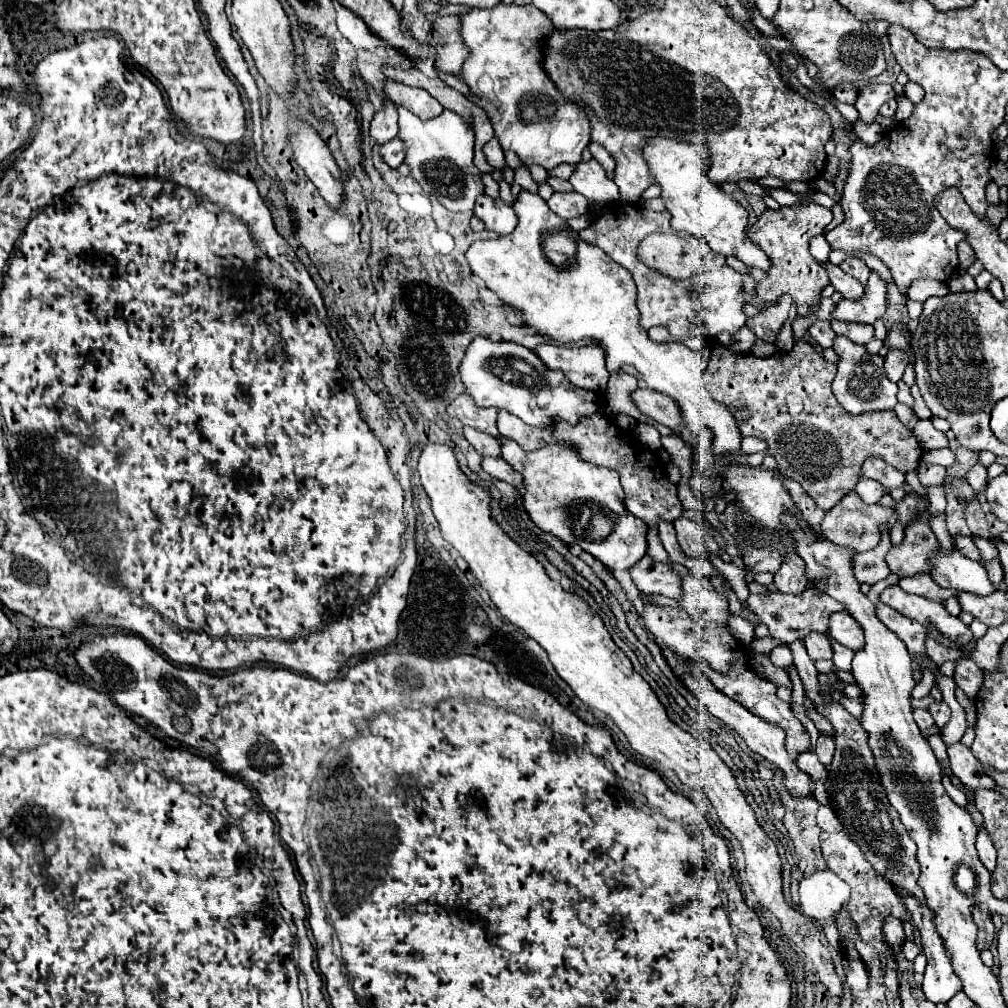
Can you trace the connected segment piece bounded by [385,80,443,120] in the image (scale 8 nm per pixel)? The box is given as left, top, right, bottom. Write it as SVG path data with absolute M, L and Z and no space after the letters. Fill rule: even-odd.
M387 80L385 82L385 92L391 96L393 102L397 102L399 106L405 106L407 110L411 110L421 120L437 118L443 112L441 104L419 88L411 88L411 86L405 86L401 82Z

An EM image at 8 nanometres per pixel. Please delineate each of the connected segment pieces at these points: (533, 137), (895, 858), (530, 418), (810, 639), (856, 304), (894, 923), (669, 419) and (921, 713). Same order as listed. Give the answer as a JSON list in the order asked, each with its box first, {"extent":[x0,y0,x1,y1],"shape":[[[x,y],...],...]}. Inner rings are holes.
[{"extent":[459,2,591,170],"shape":[[[499,2],[489,10],[471,8],[469,12],[459,14],[459,18],[461,18],[461,40],[469,50],[469,56],[461,66],[461,80],[469,86],[471,102],[487,112],[501,148],[505,152],[513,150],[515,154],[519,154],[527,166],[539,164],[545,170],[551,170],[563,162],[579,164],[581,152],[591,142],[587,112],[579,104],[569,102],[561,96],[553,80],[549,80],[549,76],[545,74],[541,62],[543,40],[555,32],[553,22],[535,6],[517,6],[503,2]]]},{"extent":[825,704,925,900],"shape":[[[829,704],[825,708],[825,716],[833,724],[835,736],[835,756],[829,766],[829,778],[825,782],[829,804],[839,822],[843,824],[845,832],[857,840],[859,848],[865,852],[867,860],[889,880],[893,886],[913,892],[919,900],[925,900],[921,888],[917,888],[917,860],[915,860],[915,844],[905,832],[895,808],[889,804],[885,788],[881,786],[881,776],[875,768],[873,752],[867,742],[869,734],[863,730],[857,718],[853,718],[841,704]]]},{"extent":[461,336,603,428],"shape":[[[483,336],[469,344],[461,362],[461,380],[473,400],[477,400],[477,406],[507,410],[537,428],[553,428],[557,420],[577,424],[579,418],[599,412],[603,404],[603,392],[577,388],[561,370],[549,370],[533,350],[515,342],[495,342]]]},{"extent":[805,632,833,660],"shape":[[[811,632],[809,636],[805,636],[805,646],[807,652],[813,660],[821,660],[821,658],[833,658],[833,648],[831,648],[831,640],[825,634],[819,632]]]},{"extent":[833,272,887,324],"shape":[[[871,272],[871,278],[865,286],[865,294],[859,300],[841,300],[835,308],[833,320],[845,322],[859,322],[859,324],[873,324],[875,320],[883,318],[887,308],[885,300],[885,282]]]},{"extent":[883,916,907,950],"shape":[[[889,916],[889,920],[885,920],[883,932],[885,932],[887,944],[891,944],[891,948],[895,948],[895,950],[901,950],[901,946],[903,946],[905,940],[907,940],[907,938],[905,938],[905,932],[903,932],[903,922]]]},{"extent":[631,388,683,430],"shape":[[[637,388],[633,394],[631,394],[631,400],[635,402],[635,406],[649,418],[653,418],[655,422],[671,428],[671,430],[677,430],[683,426],[683,414],[681,414],[681,408],[677,406],[677,402],[667,396],[667,394],[661,394],[661,392],[655,392],[655,390],[649,390],[649,388]]]},{"extent":[913,710,935,728],"shape":[[[913,710],[913,716],[915,716],[915,722],[919,728],[931,728],[935,726],[935,720],[931,718],[929,710]]]}]

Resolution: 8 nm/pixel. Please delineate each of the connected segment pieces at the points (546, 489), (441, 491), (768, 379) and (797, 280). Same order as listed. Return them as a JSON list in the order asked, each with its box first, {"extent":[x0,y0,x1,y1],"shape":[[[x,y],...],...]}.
[{"extent":[501,440,647,570],"shape":[[[501,440],[501,452],[503,452],[503,460],[507,464],[511,464],[517,472],[523,474],[525,482],[525,496],[523,496],[523,506],[529,512],[531,520],[545,532],[555,534],[557,538],[561,538],[565,544],[573,546],[581,546],[585,552],[593,554],[603,566],[607,566],[609,570],[629,570],[633,564],[637,564],[641,560],[641,556],[645,556],[647,552],[647,524],[639,518],[635,518],[633,514],[629,514],[629,510],[623,504],[623,488],[619,484],[619,476],[615,470],[609,468],[601,468],[589,462],[581,462],[579,454],[573,452],[573,448],[569,446],[545,446],[537,452],[525,452],[521,450],[521,446],[513,444],[513,440]]]},{"extent":[417,444,843,998],"shape":[[[425,444],[417,464],[417,472],[421,476],[425,492],[431,498],[433,514],[441,526],[443,538],[467,560],[469,570],[489,592],[499,612],[541,644],[541,648],[549,654],[555,672],[573,688],[573,692],[589,708],[601,710],[613,718],[619,730],[627,736],[633,750],[661,762],[662,768],[671,768],[685,786],[701,790],[702,798],[698,798],[699,810],[705,816],[705,824],[709,824],[711,830],[731,845],[739,887],[744,898],[752,895],[753,888],[757,900],[775,914],[775,918],[763,918],[762,926],[766,939],[772,935],[774,929],[780,933],[785,932],[813,962],[813,966],[817,968],[817,976],[821,984],[829,990],[829,994],[841,998],[843,984],[835,972],[829,950],[821,944],[821,930],[817,924],[813,924],[813,920],[809,920],[801,912],[795,912],[785,902],[777,846],[757,824],[755,812],[747,804],[741,788],[737,786],[731,768],[717,756],[717,752],[707,740],[693,738],[689,732],[681,730],[675,722],[669,720],[663,704],[657,700],[651,686],[633,670],[631,660],[611,640],[599,614],[595,614],[583,598],[565,592],[559,582],[547,576],[545,568],[531,552],[521,548],[511,536],[503,532],[503,528],[491,516],[493,498],[489,488],[481,488],[479,484],[469,482],[469,478],[461,472],[451,446]]]},{"extent":[703,338,923,510],"shape":[[[801,338],[793,346],[793,350],[779,350],[767,358],[755,358],[753,354],[735,354],[723,346],[713,346],[713,356],[703,374],[703,380],[713,400],[721,402],[729,408],[729,412],[733,412],[739,432],[743,436],[757,436],[765,440],[769,446],[769,454],[777,460],[777,470],[785,478],[797,480],[823,510],[833,508],[837,500],[841,500],[855,488],[857,480],[861,478],[861,466],[867,458],[879,456],[905,474],[917,470],[923,452],[915,434],[899,422],[893,410],[863,412],[857,416],[849,414],[831,392],[835,372],[837,366],[829,364],[821,354],[811,348],[807,340]]]},{"extent":[747,204,833,316],"shape":[[[803,204],[803,206],[787,206],[779,210],[765,210],[755,224],[749,226],[747,236],[753,240],[771,262],[769,276],[763,282],[757,282],[757,296],[761,300],[777,300],[783,294],[789,294],[797,306],[799,316],[811,316],[813,306],[821,300],[821,290],[829,284],[825,270],[817,260],[809,254],[809,240],[821,232],[825,232],[827,224],[833,220],[829,208],[819,204]]]}]

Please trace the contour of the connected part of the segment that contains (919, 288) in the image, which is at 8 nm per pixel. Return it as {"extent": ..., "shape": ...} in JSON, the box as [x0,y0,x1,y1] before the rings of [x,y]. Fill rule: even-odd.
{"extent":[907,278,949,302],"shape":[[[931,278],[913,280],[907,290],[909,300],[917,300],[917,302],[925,302],[931,296],[945,296],[945,294],[949,294],[947,284],[939,282],[939,280],[931,280]]]}

